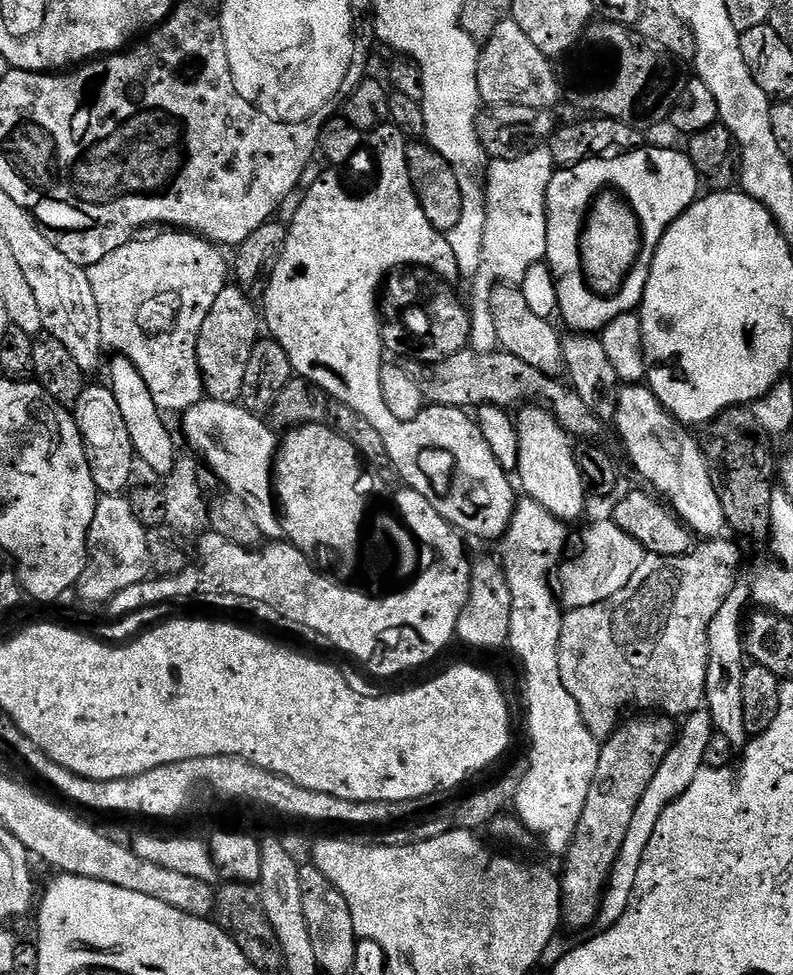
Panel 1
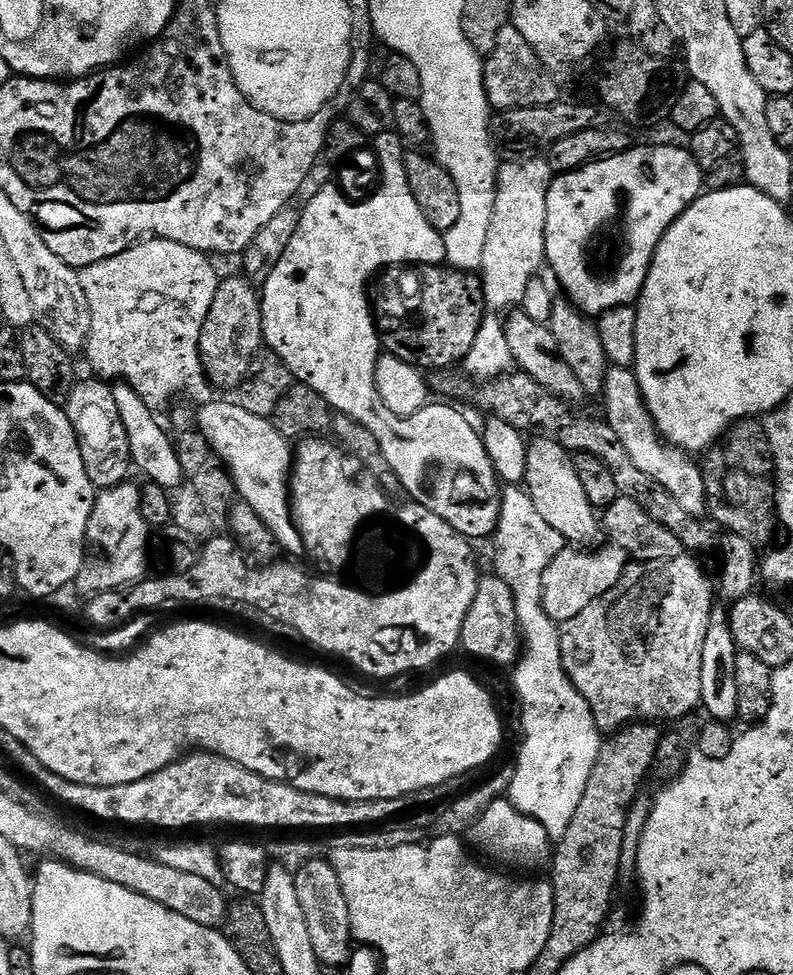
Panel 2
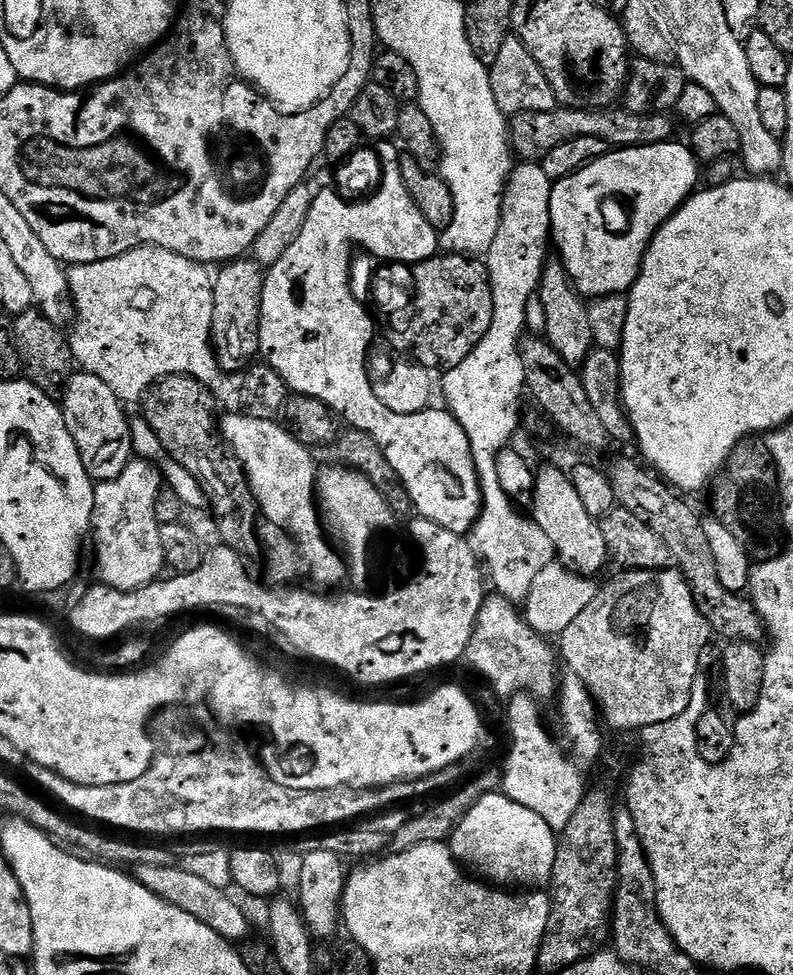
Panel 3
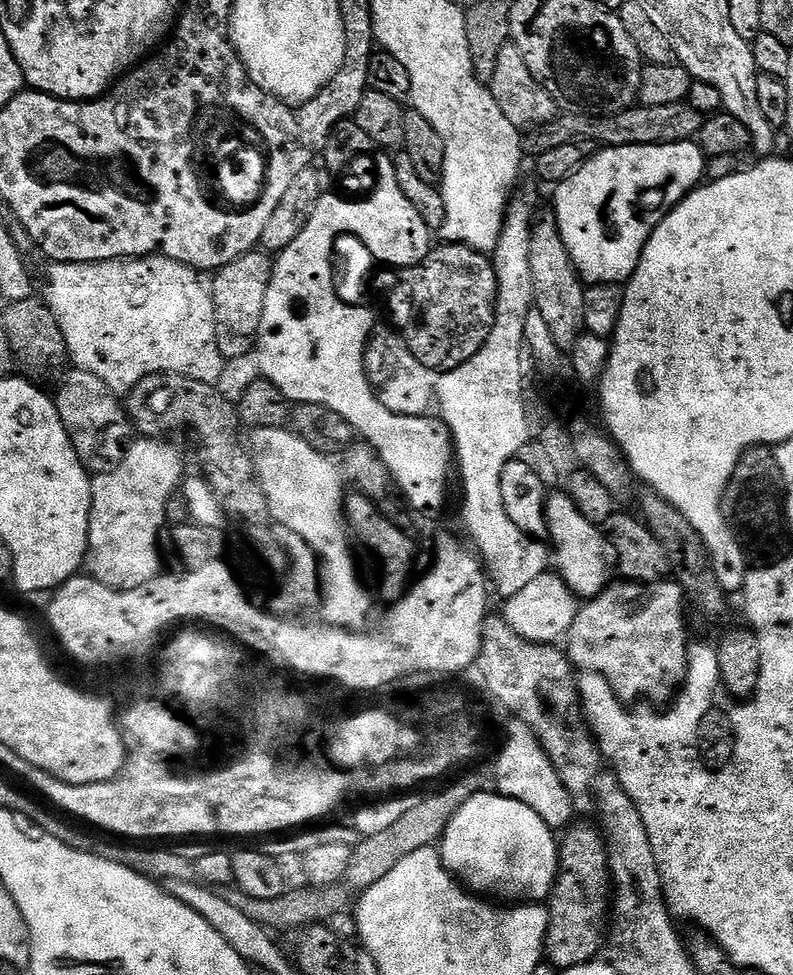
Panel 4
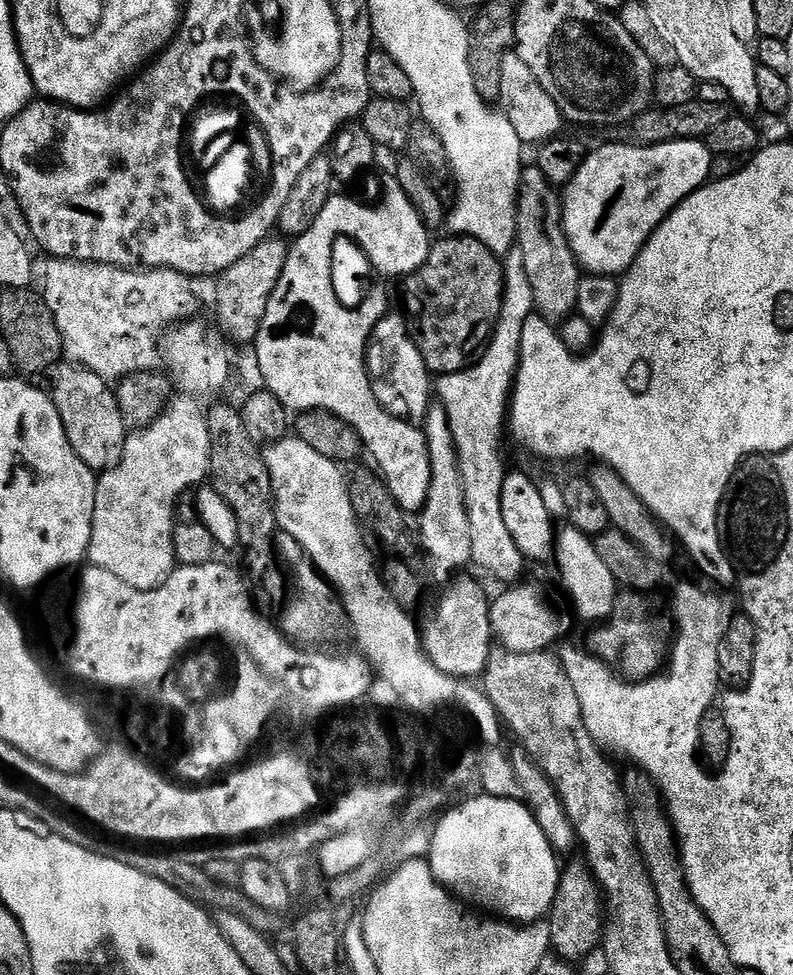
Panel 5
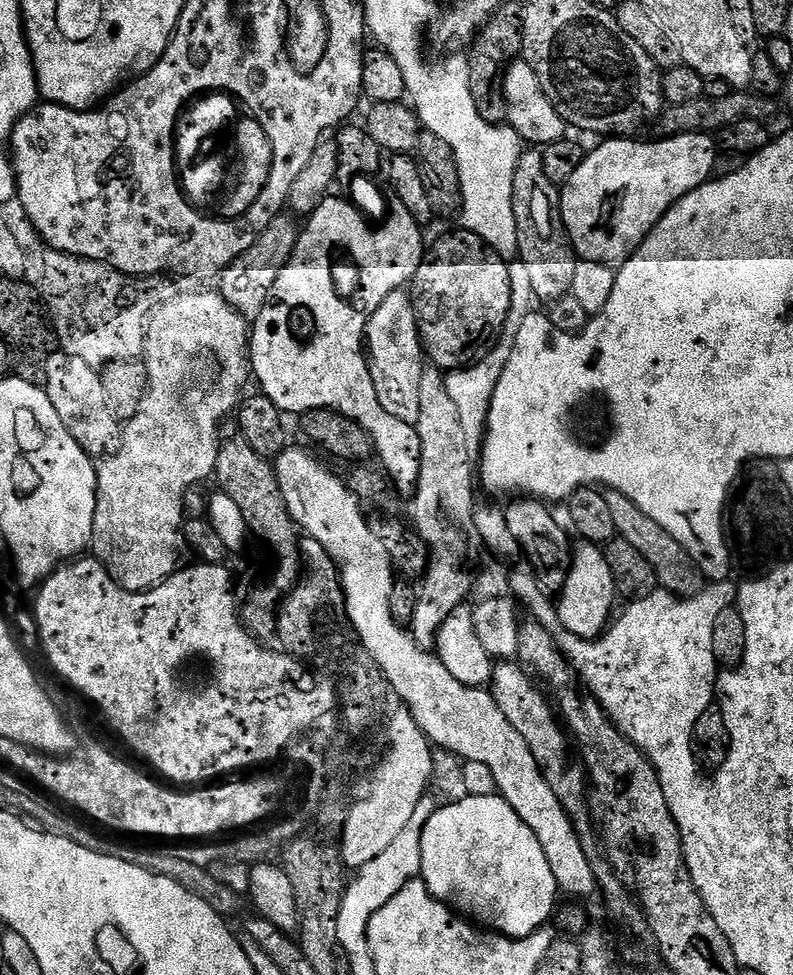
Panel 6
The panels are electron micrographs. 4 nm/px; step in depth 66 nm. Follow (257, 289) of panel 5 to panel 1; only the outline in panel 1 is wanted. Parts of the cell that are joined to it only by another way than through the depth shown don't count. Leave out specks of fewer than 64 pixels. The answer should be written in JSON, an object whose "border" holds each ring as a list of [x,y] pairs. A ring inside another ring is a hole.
{"border":[[[226,286],[222,294],[214,298],[214,306],[210,306],[206,322],[202,322],[196,343],[196,361],[209,400],[235,404],[240,399],[242,378],[246,378],[246,366],[250,362],[250,350],[254,350],[262,336],[262,316],[257,305],[256,308],[252,305],[252,300],[253,297],[243,288]]]}

